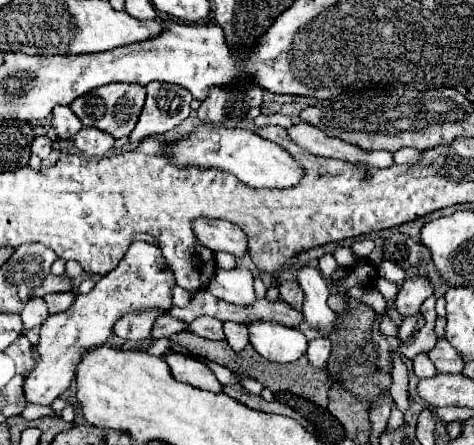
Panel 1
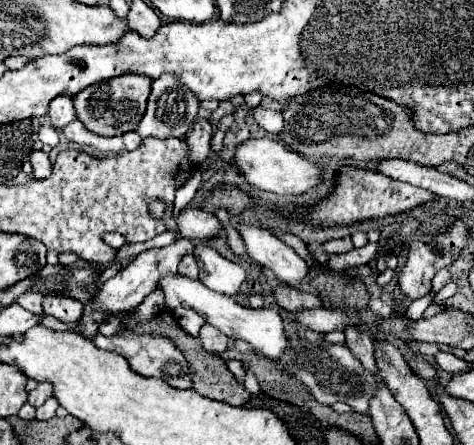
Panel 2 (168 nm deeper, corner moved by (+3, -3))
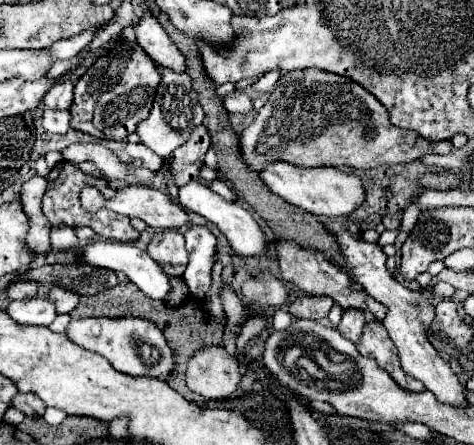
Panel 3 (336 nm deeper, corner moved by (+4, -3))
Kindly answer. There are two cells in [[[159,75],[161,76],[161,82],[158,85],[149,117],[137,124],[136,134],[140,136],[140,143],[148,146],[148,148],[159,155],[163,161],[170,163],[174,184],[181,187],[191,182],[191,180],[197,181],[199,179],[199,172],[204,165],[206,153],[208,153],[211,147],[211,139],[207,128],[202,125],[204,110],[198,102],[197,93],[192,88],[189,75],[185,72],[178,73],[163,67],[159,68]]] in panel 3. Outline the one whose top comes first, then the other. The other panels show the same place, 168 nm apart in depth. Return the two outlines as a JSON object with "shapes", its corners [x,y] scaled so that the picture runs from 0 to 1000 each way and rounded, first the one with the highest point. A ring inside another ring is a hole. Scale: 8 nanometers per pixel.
{"shapes":[[[[344,151],[335,153],[335,169],[340,184],[333,191],[314,263],[289,279],[287,301],[295,306],[295,321],[312,328],[344,362],[354,362],[369,335],[395,319],[403,294],[426,281],[430,247],[418,229],[416,209],[405,198],[399,169]]],[[[420,281],[403,294],[395,319],[369,335],[354,357],[367,413],[382,420],[403,404],[420,402],[420,387],[443,330],[445,312],[432,283]]]]}

